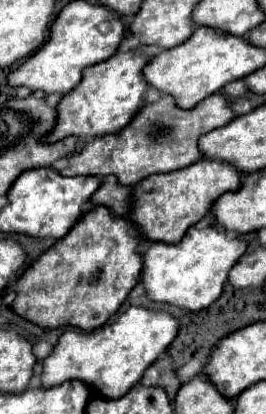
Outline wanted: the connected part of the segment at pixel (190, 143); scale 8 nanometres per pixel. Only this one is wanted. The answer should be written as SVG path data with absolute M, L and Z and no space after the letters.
M221 92L213 94L207 98L207 102L199 102L199 106L195 106L193 110L181 110L175 104L173 96L161 96L159 102L153 104L145 104L139 114L117 134L105 134L105 136L97 136L93 142L85 144L83 150L79 154L73 154L69 158L69 166L65 170L61 170L63 176L97 176L97 172L101 172L99 176L107 176L107 174L115 174L119 178L121 184L125 186L135 186L139 184L143 178L151 176L151 174L159 174L159 172L173 172L173 170L181 170L185 166L191 166L195 162L199 162L203 158L203 154L197 148L197 140L199 136L221 128L225 124L229 124L237 114L231 110L231 100L227 96L223 96Z

